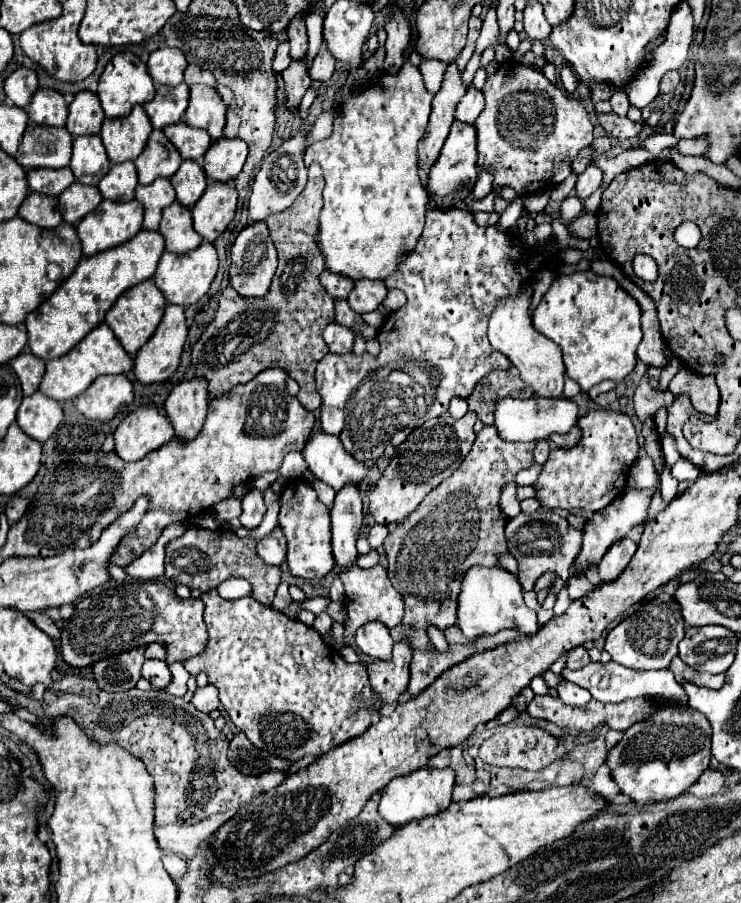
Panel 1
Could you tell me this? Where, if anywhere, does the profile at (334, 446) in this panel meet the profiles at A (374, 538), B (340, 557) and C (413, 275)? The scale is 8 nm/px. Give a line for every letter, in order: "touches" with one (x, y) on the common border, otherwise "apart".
A: apart
B: touches (347, 485)
C: touches (344, 447)

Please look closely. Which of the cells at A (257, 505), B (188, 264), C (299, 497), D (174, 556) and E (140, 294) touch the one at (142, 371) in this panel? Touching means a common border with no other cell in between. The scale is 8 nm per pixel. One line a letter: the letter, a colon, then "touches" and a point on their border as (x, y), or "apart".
A: apart
B: touches (176, 304)
C: apart
D: apart
E: touches (154, 331)

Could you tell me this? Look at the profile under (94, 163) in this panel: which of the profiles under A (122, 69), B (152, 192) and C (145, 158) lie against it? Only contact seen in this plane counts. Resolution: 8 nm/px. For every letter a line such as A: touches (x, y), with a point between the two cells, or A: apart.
A: apart
B: apart
C: apart

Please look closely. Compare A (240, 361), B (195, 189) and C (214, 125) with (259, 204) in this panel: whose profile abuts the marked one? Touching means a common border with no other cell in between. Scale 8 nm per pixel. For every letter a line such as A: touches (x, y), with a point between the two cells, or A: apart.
A: touches (296, 196)
B: apart
C: apart

